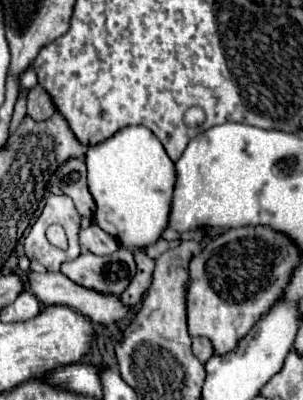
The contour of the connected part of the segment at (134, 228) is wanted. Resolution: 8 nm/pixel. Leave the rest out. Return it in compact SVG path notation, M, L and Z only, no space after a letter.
M142 125L124 127L118 133L114 133L110 139L106 139L104 143L88 147L86 167L88 167L88 189L96 201L94 223L100 229L104 229L108 235L116 237L118 243L126 249L146 249L148 245L156 243L168 225L172 191L176 183L174 163L168 157L166 149L162 147L160 139Z

